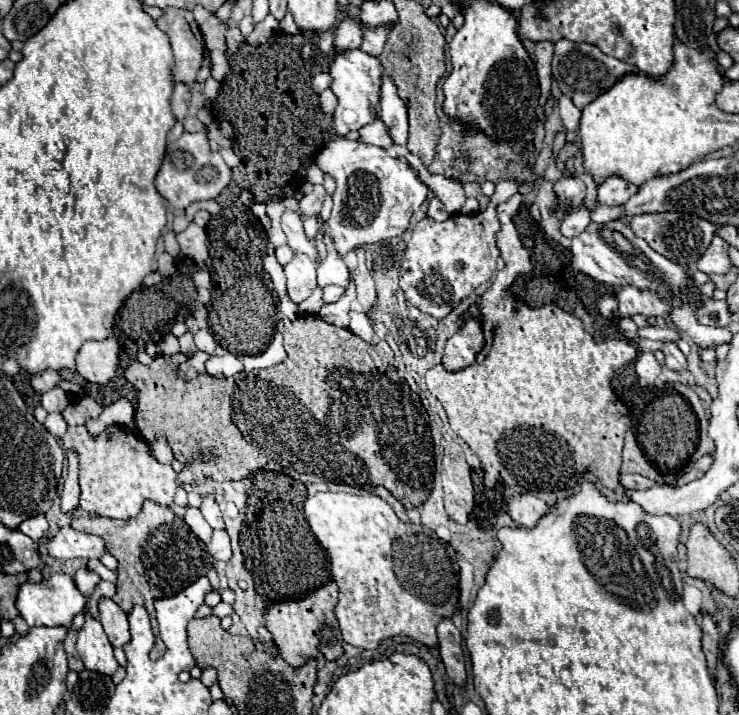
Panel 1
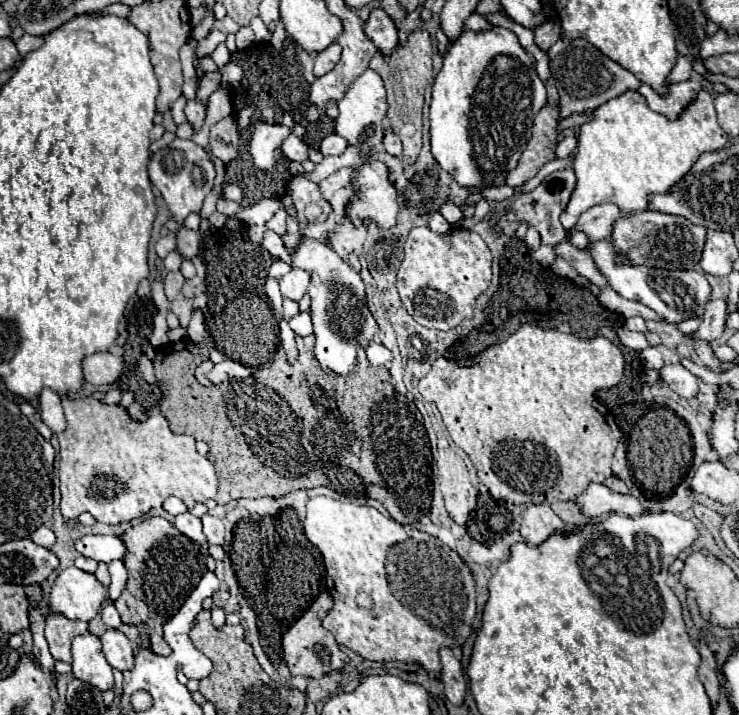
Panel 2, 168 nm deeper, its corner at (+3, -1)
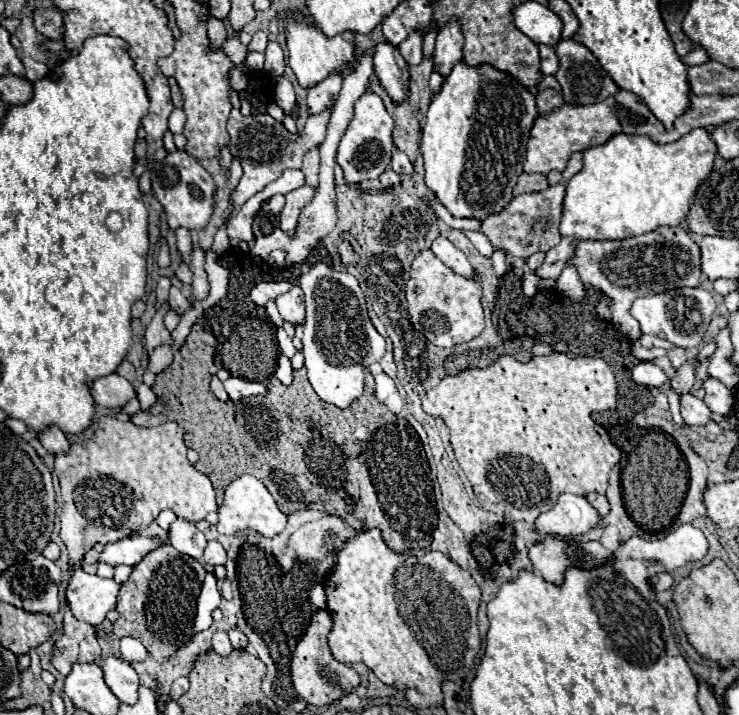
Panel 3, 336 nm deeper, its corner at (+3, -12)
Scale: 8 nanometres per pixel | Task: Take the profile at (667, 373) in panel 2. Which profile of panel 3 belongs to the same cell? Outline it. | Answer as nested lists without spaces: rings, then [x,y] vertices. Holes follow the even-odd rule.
[[[686,394],[680,398],[680,412],[688,426],[706,426],[712,420],[712,412],[704,404],[704,400]]]

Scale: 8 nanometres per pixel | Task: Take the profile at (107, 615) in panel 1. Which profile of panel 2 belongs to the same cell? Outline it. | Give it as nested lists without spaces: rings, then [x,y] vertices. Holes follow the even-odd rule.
[[[108,629],[104,631],[102,639],[102,651],[106,655],[106,661],[114,667],[114,669],[132,669],[132,661],[134,661],[134,651],[132,645],[128,641],[128,637],[118,631],[118,629]]]

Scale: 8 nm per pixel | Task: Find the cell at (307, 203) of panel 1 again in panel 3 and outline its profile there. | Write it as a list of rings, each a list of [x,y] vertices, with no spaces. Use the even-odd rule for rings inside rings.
[[[370,90],[356,102],[354,108],[356,108],[354,118],[338,146],[338,164],[342,166],[344,178],[348,182],[374,180],[390,166],[390,158],[392,158],[392,150],[394,150],[392,130],[396,124],[394,124],[392,116],[386,112],[382,98]]]

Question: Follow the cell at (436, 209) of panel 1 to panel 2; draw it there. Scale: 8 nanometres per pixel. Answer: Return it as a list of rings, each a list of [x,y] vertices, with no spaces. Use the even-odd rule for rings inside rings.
[[[432,213],[432,215],[430,215],[428,227],[430,227],[432,231],[436,231],[436,233],[448,233],[448,231],[450,231],[450,223],[448,223],[440,213]]]

